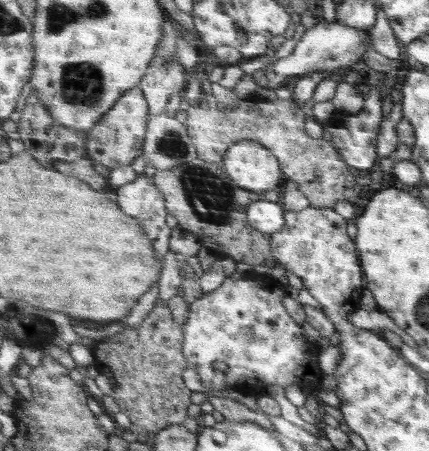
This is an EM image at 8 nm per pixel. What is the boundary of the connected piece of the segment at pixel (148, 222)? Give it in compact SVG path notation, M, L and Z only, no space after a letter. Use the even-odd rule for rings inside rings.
M140 174L131 184L117 191L117 202L130 216L135 216L153 240L157 251L166 257L171 251L174 222L167 209L166 195L156 187L153 177Z

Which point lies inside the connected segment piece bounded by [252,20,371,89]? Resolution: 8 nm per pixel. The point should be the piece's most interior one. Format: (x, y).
(330, 46)

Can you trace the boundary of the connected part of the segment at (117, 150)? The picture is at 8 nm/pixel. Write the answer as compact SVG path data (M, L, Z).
M142 87L128 91L106 116L91 130L88 141L88 156L111 170L125 167L144 154L148 138L151 108Z

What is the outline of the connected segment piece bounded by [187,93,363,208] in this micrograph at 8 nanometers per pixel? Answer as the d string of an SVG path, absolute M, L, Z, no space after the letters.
M257 93L241 100L236 110L222 112L214 105L203 104L187 110L189 131L196 143L199 159L209 163L224 164L230 148L242 140L253 140L265 145L281 161L287 180L298 185L298 190L308 199L310 207L334 208L341 200L348 201L360 194L363 186L356 184L348 166L340 160L338 150L328 142L328 137L313 139L304 132L304 112L293 101L276 99L274 102L258 98Z

